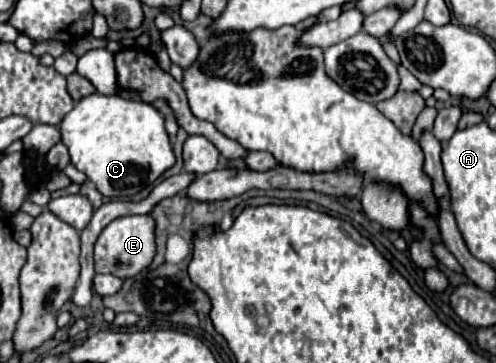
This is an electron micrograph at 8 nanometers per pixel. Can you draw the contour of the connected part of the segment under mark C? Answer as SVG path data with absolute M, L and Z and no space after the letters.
M91 94L75 102L73 110L61 122L61 140L69 148L71 164L81 170L107 198L131 198L143 188L155 184L155 180L175 164L175 154L163 124L163 116L147 102L125 100L117 94Z

